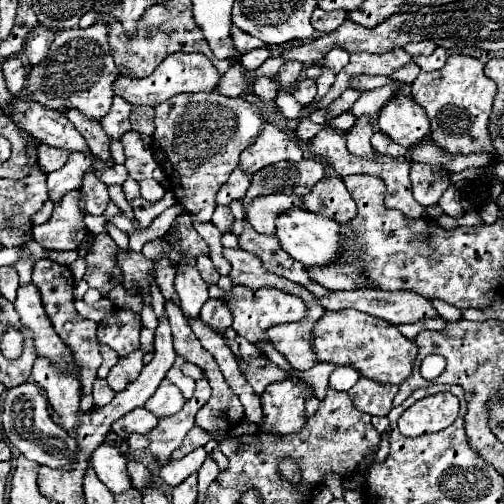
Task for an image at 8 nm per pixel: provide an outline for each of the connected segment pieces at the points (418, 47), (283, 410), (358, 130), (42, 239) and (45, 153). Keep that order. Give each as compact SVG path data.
M418 41L418 43L404 45L404 51L410 55L430 55L434 49L436 49L434 41Z
M292 379L272 383L262 393L262 421L258 431L274 435L298 433L306 425L302 385Z
M360 117L354 123L350 135L347 136L347 148L349 152L356 156L366 157L366 159L374 159L376 151L370 145L372 131L374 129L370 125L370 117Z
M70 191L64 195L50 221L34 227L34 241L38 241L44 249L70 251L78 249L86 239L88 231L84 225L84 213L80 209L80 191Z
M46 143L38 145L38 165L46 173L62 169L66 165L66 161L68 161L68 155L70 153L66 153L64 149L54 149L54 147L46 145Z

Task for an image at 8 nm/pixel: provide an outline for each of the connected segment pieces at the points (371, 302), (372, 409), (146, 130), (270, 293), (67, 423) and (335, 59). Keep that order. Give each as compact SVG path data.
M354 289L354 291L334 291L328 297L320 297L320 305L328 311L340 311L340 309L358 309L364 311L368 315L380 317L392 325L402 325L416 323L422 319L430 319L430 317L438 317L438 311L430 305L430 301L426 297L422 297L420 293L414 291L382 291L382 293L374 293L372 289Z
M360 377L358 383L348 391L358 411L368 415L388 415L396 393L398 385L378 385L376 381L370 381L366 377Z
M134 105L132 113L130 113L130 125L136 133L140 135L154 135L154 107L146 107L146 105Z
M234 285L226 297L224 297L224 303L228 305L228 309L232 311L232 317L234 317L234 323L232 323L232 329L248 339L250 343L258 343L258 341L264 341L266 339L266 331L272 327L272 325L280 325L280 323L286 323L286 321L300 321L304 319L306 315L306 303L298 297L298 295L292 295L292 293L286 293L282 289L276 289L276 287L262 287L262 289L250 289L246 285Z
M42 357L34 361L32 377L38 387L44 389L52 409L58 413L60 427L68 433L76 429L78 411L80 411L80 381L70 377L70 373L58 373Z
M336 47L324 55L324 65L337 74L348 64L349 57L348 51L342 51Z

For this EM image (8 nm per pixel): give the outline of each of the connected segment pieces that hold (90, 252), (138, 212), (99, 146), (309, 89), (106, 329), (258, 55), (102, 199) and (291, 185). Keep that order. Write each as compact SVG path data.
M108 233L94 235L90 247L86 249L86 273L84 281L106 295L114 285L120 285L122 273L114 265L114 241Z
M166 191L166 195L160 201L156 201L156 203L146 201L146 199L134 199L132 201L132 209L134 209L134 217L138 219L138 223L142 227L148 227L156 215L160 215L164 209L168 209L174 203L176 203L174 193Z
M66 109L66 111L62 111L62 115L82 133L82 137L90 145L90 151L96 157L100 157L104 161L112 161L110 151L108 151L108 135L104 133L104 129L100 127L98 121L82 115L78 109Z
M303 79L293 87L293 95L298 103L308 105L314 99L317 93L317 86L315 81L311 79Z
M114 309L112 315L108 315L100 325L98 325L98 341L106 343L108 347L112 347L120 357L126 357L128 353L132 353L134 349L138 349L138 333L140 333L142 321L138 313L126 313L124 309Z
M264 47L264 49L252 49L250 53L246 53L244 57L242 57L242 65L246 65L246 71L250 71L250 69L256 69L258 65L262 65L262 61L266 61L268 57L272 55L272 49L270 47Z
M86 171L84 179L82 179L82 187L80 191L84 193L84 203L86 203L86 211L90 215L102 215L106 205L108 205L108 185L104 185L96 171Z
M302 159L298 163L280 161L268 165L252 175L252 183L242 199L246 209L252 199L268 193L310 193L310 189L324 177L324 169L314 159Z

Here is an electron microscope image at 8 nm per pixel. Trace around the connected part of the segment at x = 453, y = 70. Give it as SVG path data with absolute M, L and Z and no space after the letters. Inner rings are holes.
M450 55L440 71L420 71L412 83L412 99L426 111L432 123L432 141L450 153L494 153L488 135L488 115L492 109L496 83L484 75L484 65L470 55Z

